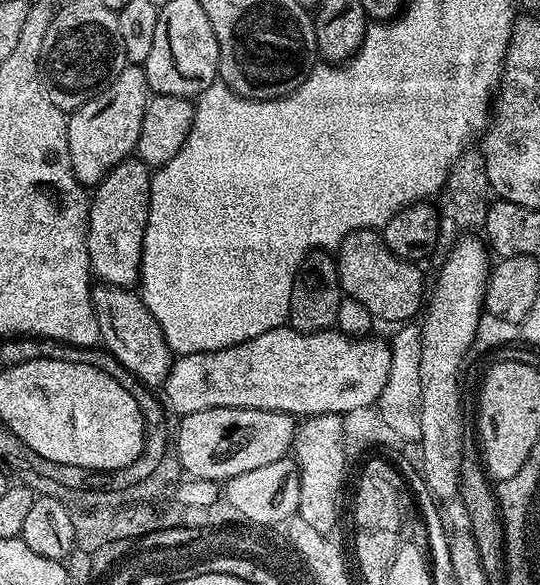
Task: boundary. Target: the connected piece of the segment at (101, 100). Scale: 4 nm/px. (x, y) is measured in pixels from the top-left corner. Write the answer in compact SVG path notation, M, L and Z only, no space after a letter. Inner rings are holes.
M128 66L118 72L106 88L68 115L69 158L80 184L98 186L121 161L138 149L141 118L145 118L148 99L146 71L139 66Z

